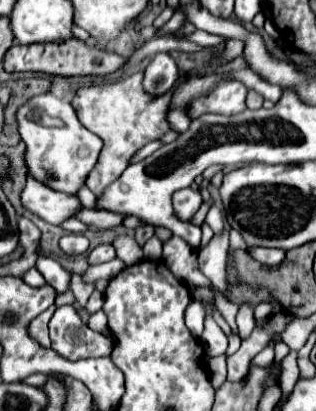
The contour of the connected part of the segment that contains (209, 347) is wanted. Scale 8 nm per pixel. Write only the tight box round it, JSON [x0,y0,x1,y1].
[201,301,227,357]

